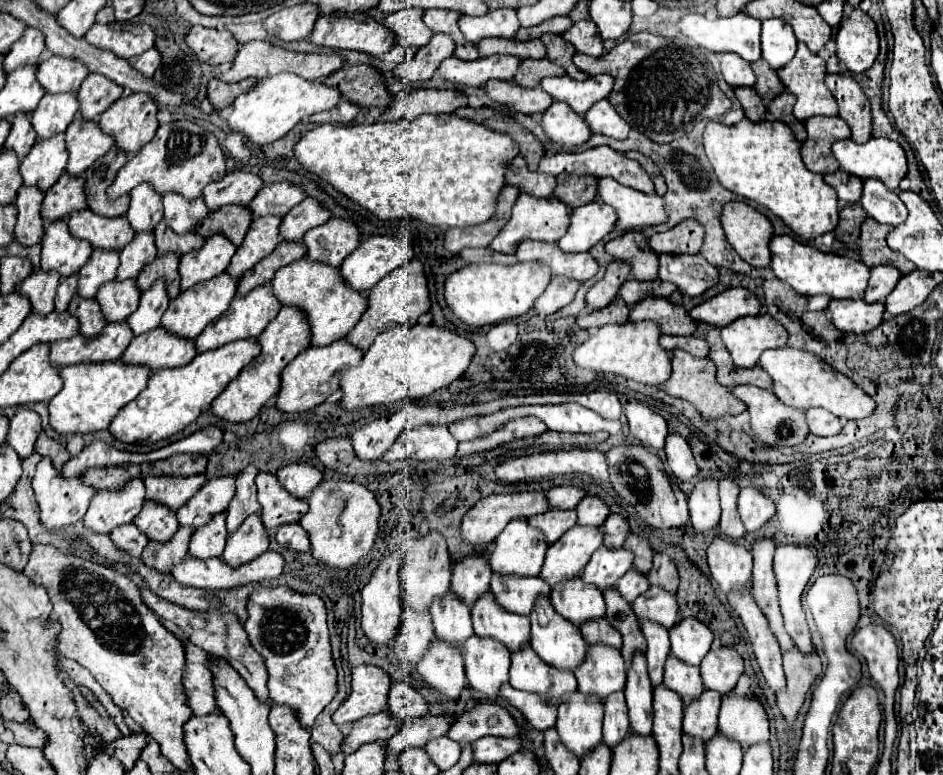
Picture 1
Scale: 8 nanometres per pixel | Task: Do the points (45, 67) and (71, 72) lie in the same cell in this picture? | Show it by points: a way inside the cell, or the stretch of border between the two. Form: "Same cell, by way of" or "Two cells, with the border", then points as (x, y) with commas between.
Same cell, by way of (58, 71)

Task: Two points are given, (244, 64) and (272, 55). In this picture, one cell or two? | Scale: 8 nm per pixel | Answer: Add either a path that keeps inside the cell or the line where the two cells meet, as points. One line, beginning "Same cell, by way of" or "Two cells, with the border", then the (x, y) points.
Same cell, by way of (258, 57)

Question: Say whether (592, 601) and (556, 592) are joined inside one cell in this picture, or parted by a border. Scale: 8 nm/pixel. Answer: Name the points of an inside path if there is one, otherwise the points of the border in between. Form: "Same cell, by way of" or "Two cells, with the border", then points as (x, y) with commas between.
Same cell, by way of (567, 603), (560, 605)

